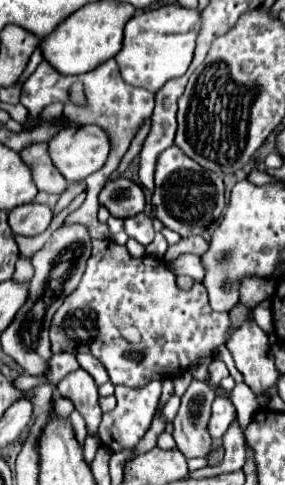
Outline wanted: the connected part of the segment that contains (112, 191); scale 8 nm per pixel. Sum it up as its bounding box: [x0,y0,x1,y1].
[99,178,147,220]

